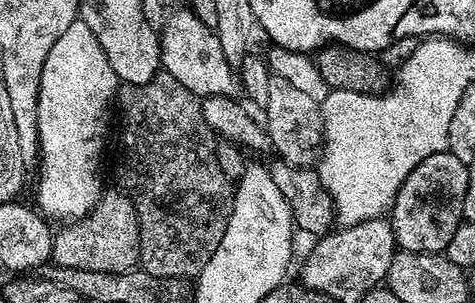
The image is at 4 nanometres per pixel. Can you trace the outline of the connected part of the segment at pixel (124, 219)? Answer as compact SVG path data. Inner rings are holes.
M122 191L104 192L86 217L72 220L54 234L51 261L61 267L81 267L81 271L120 273L139 265L139 212Z

